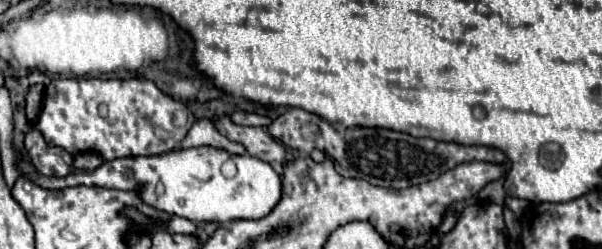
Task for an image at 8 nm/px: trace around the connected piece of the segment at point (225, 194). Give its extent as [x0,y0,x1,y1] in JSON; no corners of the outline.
[17,147,283,223]

